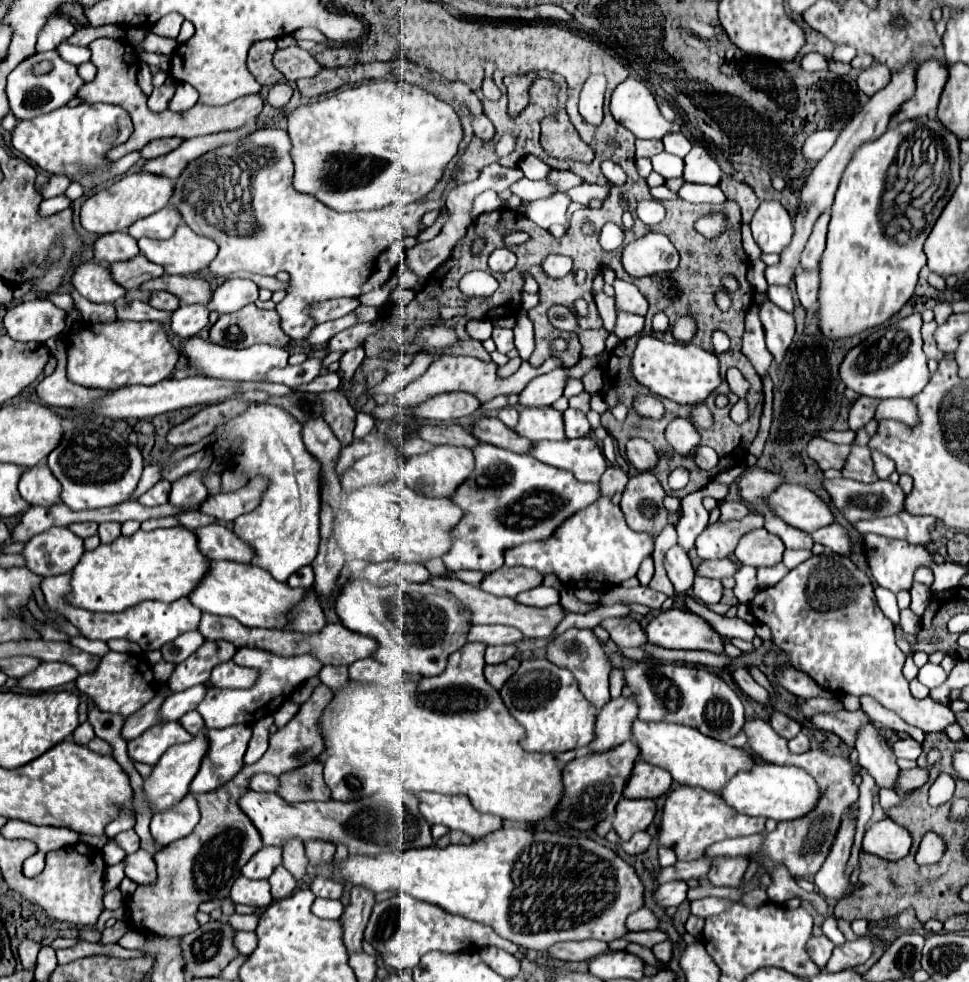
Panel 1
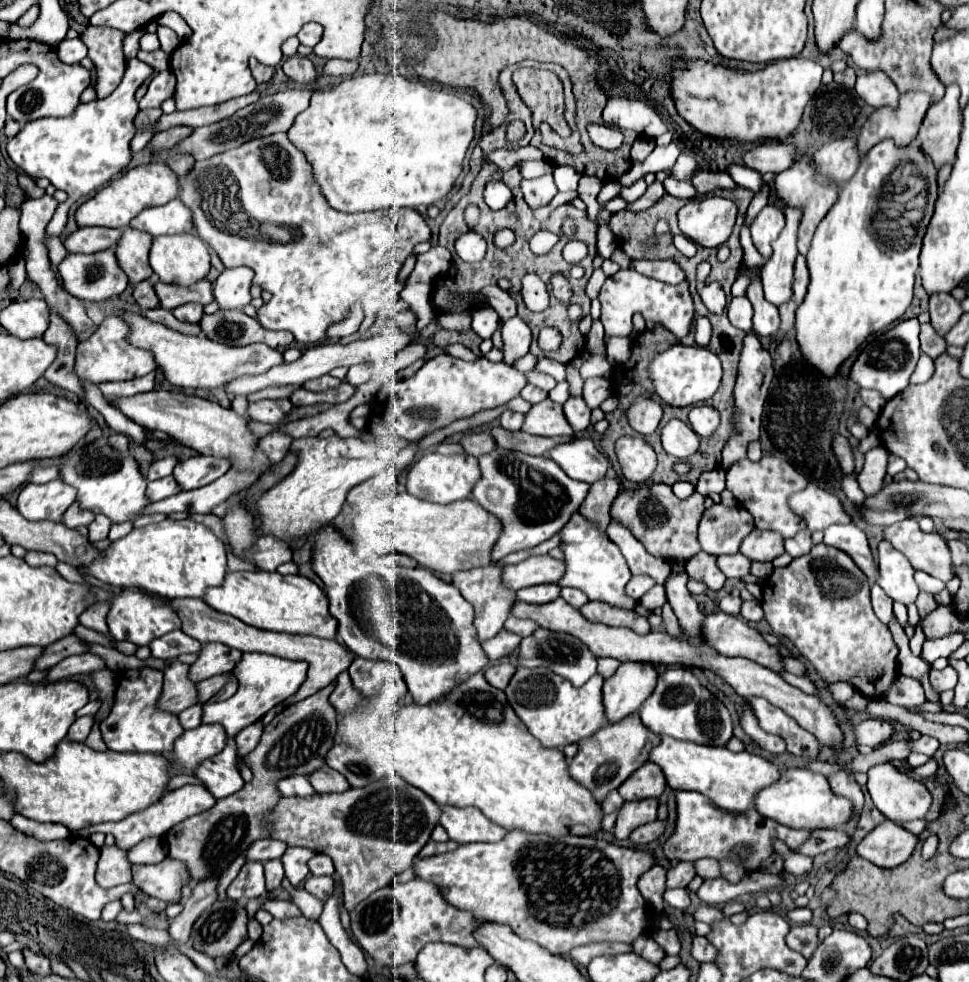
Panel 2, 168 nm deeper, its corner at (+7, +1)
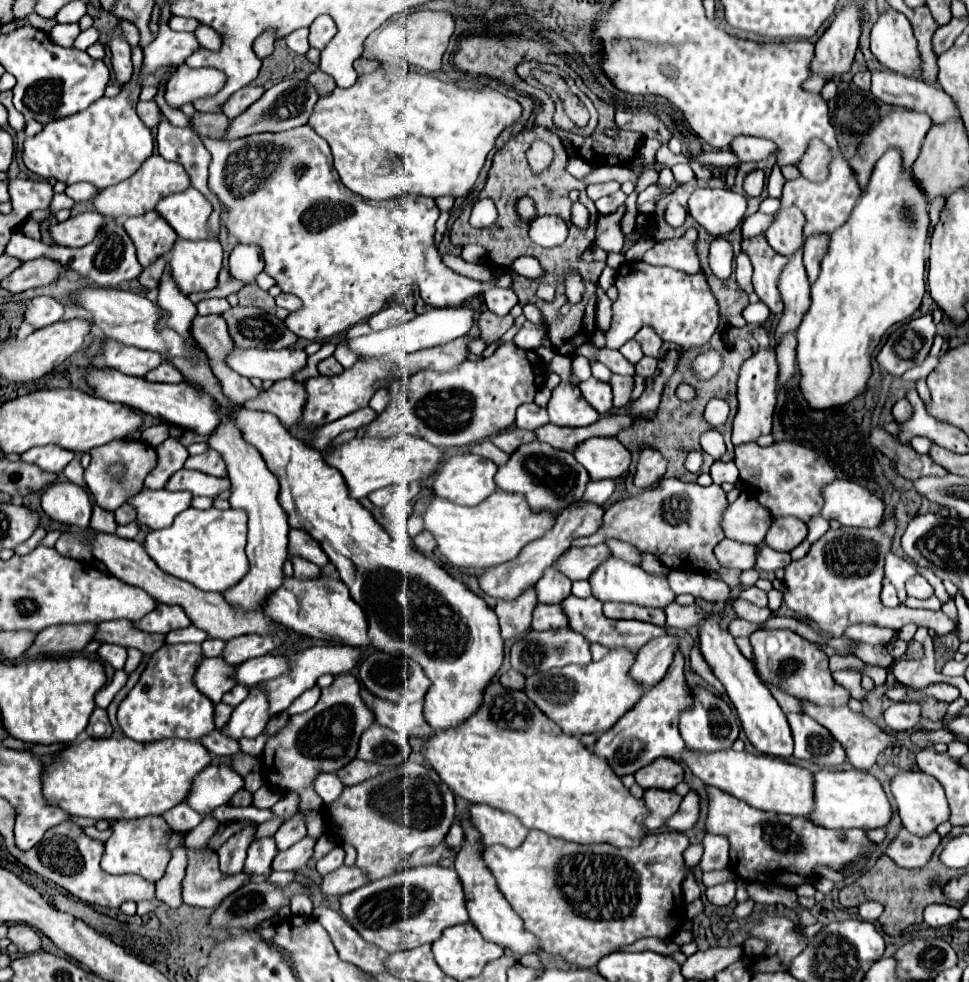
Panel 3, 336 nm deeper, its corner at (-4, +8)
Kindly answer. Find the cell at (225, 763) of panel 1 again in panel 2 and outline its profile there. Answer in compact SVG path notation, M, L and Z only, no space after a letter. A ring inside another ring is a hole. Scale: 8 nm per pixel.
M229 737L227 747L221 753L213 755L213 759L205 759L199 763L195 775L205 783L205 787L213 793L213 797L221 799L233 795L245 785L235 767L235 759L237 759L235 739Z

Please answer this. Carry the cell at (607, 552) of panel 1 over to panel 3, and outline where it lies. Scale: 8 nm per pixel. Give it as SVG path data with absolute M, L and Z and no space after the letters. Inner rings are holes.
M608 556L608 560L604 560L604 564L600 564L600 568L592 572L588 582L592 586L592 596L598 598L600 602L628 602L636 606L666 608L674 600L674 594L664 576L646 574L640 566L634 566L616 556Z

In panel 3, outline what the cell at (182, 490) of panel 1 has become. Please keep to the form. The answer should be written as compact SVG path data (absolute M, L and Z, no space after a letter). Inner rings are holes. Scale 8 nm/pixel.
M208 448L200 456L188 456L184 468L198 470L198 472L204 472L204 474L210 474L210 476L218 476L218 478L226 478L226 464L224 464L222 456L212 448Z

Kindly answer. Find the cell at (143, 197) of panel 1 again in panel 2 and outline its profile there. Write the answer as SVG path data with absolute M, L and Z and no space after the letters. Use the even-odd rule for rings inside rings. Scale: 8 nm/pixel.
M151 161L147 165L133 167L127 173L123 173L121 177L113 179L95 197L85 201L77 209L75 219L77 219L79 227L93 227L93 225L97 225L97 227L117 227L117 229L123 229L143 209L165 205L167 201L175 199L177 195L179 195L179 179L177 179L177 175L167 165L163 165L159 161Z

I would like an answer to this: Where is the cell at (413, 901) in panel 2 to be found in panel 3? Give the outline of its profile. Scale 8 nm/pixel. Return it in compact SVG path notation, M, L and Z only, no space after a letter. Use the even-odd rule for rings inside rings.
M416 866L404 868L388 878L368 882L358 890L340 896L342 914L362 934L388 954L432 944L444 928L470 922L460 876L454 868Z

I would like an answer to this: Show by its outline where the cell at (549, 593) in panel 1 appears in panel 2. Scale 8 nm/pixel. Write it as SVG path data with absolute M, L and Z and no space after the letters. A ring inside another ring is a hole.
M535 585L535 587L525 587L521 591L517 591L517 599L525 601L525 603L549 603L553 599L557 599L561 593L559 585Z

